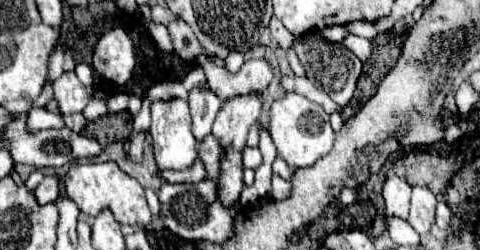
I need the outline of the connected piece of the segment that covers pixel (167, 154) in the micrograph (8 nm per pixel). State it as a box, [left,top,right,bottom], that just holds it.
[151,99,197,169]

